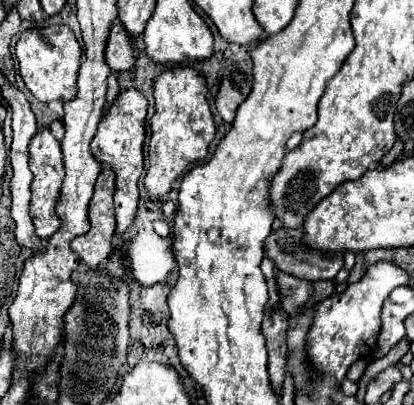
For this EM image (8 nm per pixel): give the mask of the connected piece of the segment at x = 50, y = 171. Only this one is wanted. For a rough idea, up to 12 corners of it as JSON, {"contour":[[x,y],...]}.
{"contour":[[43,128],[29,142],[31,218],[51,238],[61,218],[61,144]]}

